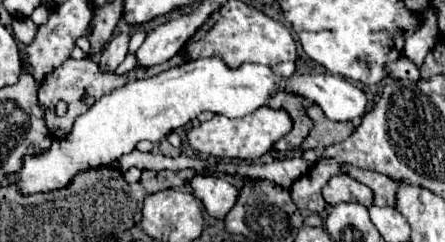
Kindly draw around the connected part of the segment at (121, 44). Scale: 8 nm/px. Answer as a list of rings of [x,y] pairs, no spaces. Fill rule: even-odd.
[[[118,35],[118,37],[112,37],[102,53],[100,53],[100,69],[102,73],[114,73],[114,69],[124,61],[126,53],[128,53],[128,41],[130,41],[130,35]]]

